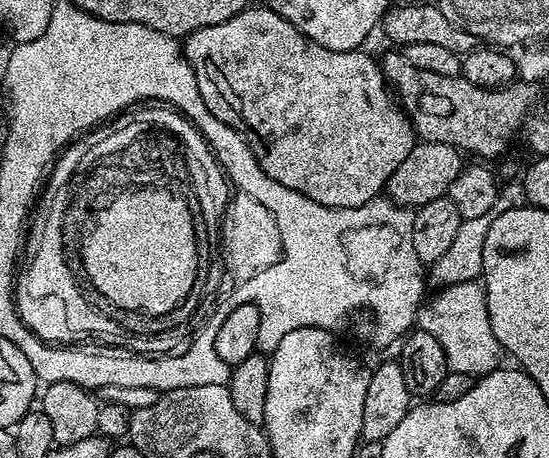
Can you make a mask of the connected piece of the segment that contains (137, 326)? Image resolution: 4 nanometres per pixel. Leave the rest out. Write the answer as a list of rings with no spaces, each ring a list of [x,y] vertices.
[[[151,105],[138,107],[125,117],[115,118],[109,125],[99,126],[83,134],[57,156],[36,203],[38,244],[34,247],[34,256],[26,272],[23,275],[21,272],[16,279],[18,316],[38,338],[51,345],[70,345],[81,340],[78,339],[81,335],[95,335],[102,339],[98,341],[103,344],[124,347],[135,353],[170,353],[181,348],[193,336],[200,316],[207,310],[206,303],[210,303],[216,295],[215,291],[206,291],[206,283],[218,278],[214,276],[214,263],[210,263],[210,247],[206,247],[206,227],[202,227],[202,215],[194,211],[194,191],[190,191],[190,175],[186,175],[186,163],[190,163],[190,159],[174,155],[174,147],[194,147],[194,143],[201,139],[202,136],[185,115],[166,105]]]

